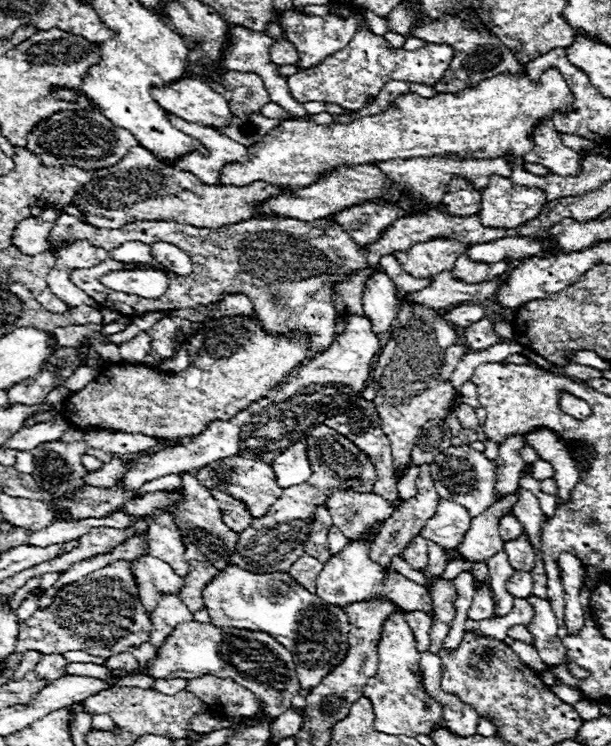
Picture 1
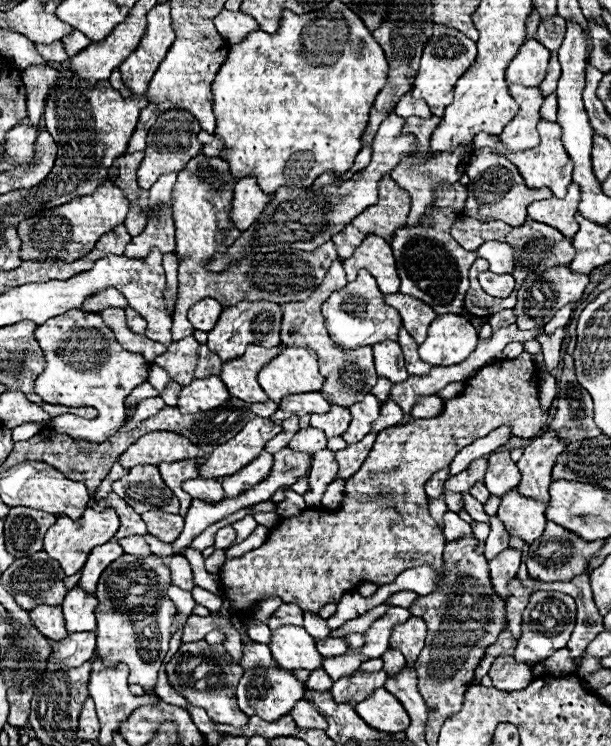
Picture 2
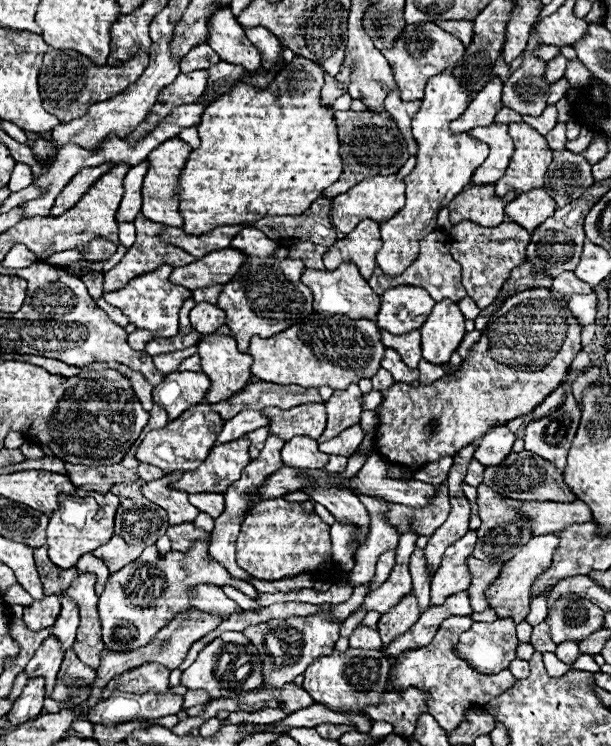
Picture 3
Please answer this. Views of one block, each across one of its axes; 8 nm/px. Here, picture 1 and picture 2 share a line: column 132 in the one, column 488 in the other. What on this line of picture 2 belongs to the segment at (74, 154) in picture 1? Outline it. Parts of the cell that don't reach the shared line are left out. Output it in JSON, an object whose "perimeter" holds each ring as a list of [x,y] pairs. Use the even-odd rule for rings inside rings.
{"perimeter":[[[542,120],[542,122],[538,124],[538,134],[540,134],[540,146],[530,148],[530,150],[522,150],[522,152],[508,152],[508,150],[500,144],[500,140],[498,140],[496,136],[490,136],[490,134],[478,134],[478,136],[474,138],[474,146],[476,146],[476,148],[488,146],[488,148],[494,148],[494,150],[498,150],[500,154],[504,154],[504,156],[518,168],[518,172],[522,174],[522,178],[524,178],[524,182],[526,182],[528,188],[550,188],[556,198],[564,198],[566,188],[568,188],[570,182],[572,182],[572,168],[574,168],[574,164],[572,164],[572,160],[568,158],[564,146],[562,146],[562,142],[560,142],[562,130],[560,130],[560,126],[558,126],[556,122],[544,122],[544,120]]]}

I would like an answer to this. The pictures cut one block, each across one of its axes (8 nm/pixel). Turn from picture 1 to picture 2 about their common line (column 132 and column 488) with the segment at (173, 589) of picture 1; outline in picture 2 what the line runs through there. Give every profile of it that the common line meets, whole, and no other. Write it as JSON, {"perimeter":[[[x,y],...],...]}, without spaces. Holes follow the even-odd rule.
{"perimeter":[[[506,548],[496,558],[488,560],[490,580],[492,580],[492,586],[494,586],[494,590],[496,590],[496,594],[500,598],[506,598],[508,596],[506,584],[508,584],[508,580],[512,580],[516,576],[516,570],[520,566],[520,558],[522,558],[522,552],[520,550]]]}

